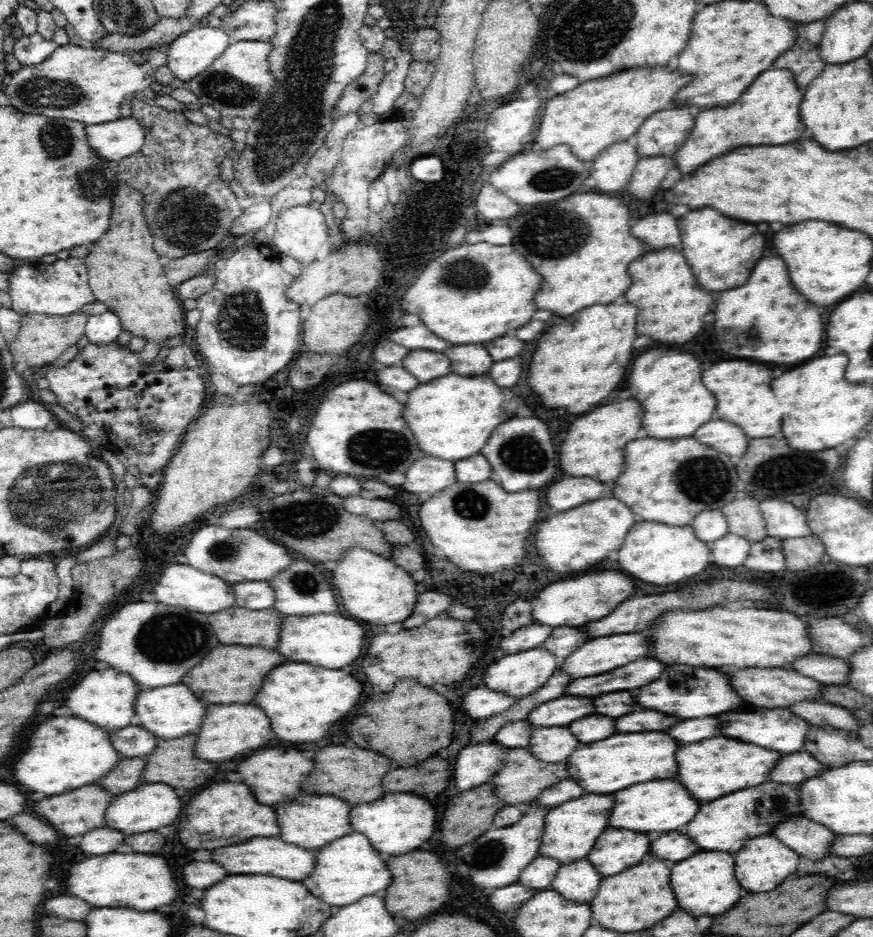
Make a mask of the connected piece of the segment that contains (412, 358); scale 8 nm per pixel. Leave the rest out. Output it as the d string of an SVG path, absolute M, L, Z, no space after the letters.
M412 350L406 360L402 362L404 368L416 376L420 382L434 380L450 371L450 360L442 352L428 352L428 350Z

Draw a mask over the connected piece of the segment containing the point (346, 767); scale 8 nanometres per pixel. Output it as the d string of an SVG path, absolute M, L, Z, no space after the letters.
M326 746L316 754L316 768L312 776L304 782L304 792L308 794L334 795L344 799L351 805L372 802L382 798L384 791L382 778L392 770L392 760L378 752L370 752L364 748L348 748L348 746Z

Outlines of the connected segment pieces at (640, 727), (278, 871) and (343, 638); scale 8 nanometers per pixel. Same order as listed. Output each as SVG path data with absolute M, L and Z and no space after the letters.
M640 710L626 714L616 720L616 732L650 732L650 730L668 730L670 726L678 724L680 718L660 714L656 710Z
M254 838L222 850L212 852L212 860L220 862L232 874L272 874L286 880L302 881L308 878L316 866L316 852L286 844L280 838Z
M312 614L312 616L282 615L282 636L278 652L290 661L316 664L322 668L344 668L352 666L366 650L366 628L359 620L344 618L344 614Z

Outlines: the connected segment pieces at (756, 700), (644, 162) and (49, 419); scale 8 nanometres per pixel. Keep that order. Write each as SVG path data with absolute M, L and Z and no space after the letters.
M742 668L736 672L730 672L732 686L740 692L740 696L756 706L764 708L788 708L796 702L820 701L820 694L824 692L824 684L820 684L814 678L802 676L794 670L782 670L782 668Z
M674 154L639 159L628 182L628 192L640 200L652 198L652 194L658 192L658 186L664 180L666 172L675 165Z
M20 402L9 409L13 426L24 430L54 430L62 424L44 403Z

